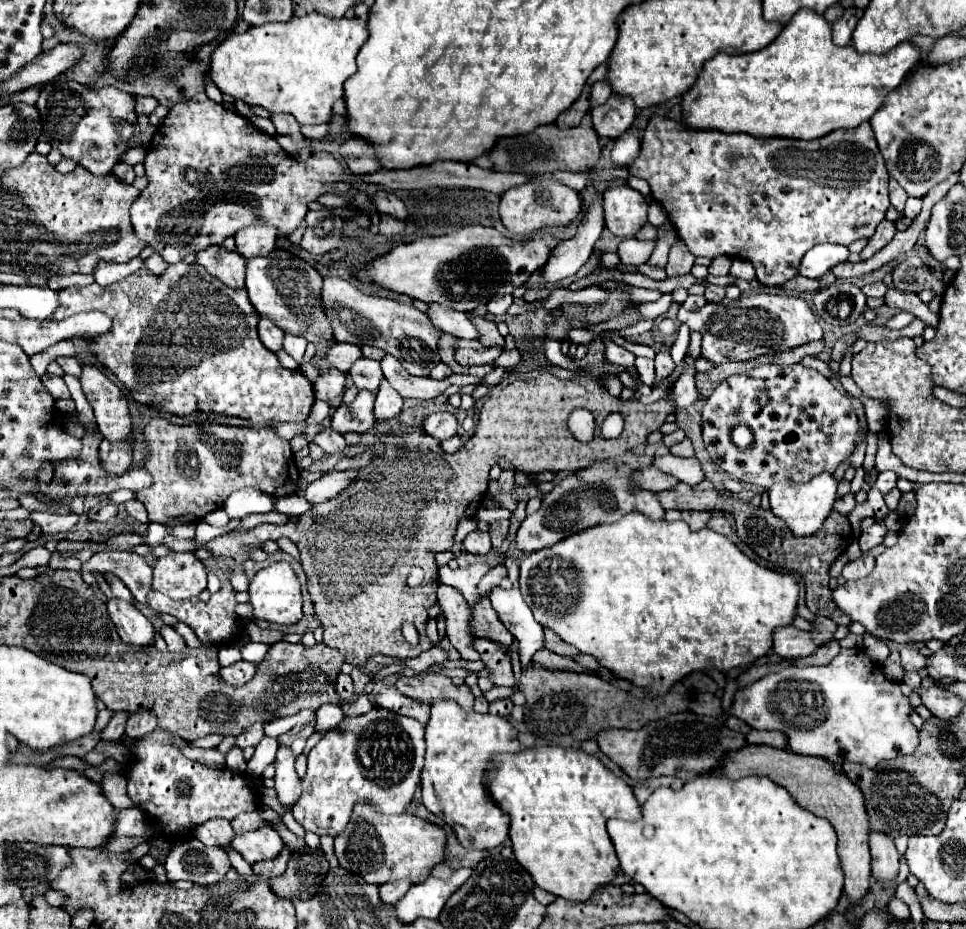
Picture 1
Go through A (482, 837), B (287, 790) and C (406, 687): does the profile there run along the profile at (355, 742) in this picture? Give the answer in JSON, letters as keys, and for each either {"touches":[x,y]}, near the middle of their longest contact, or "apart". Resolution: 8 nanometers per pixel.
{"A":{"touches":[424,755]},"B":{"touches":[301,794]},"C":"apart"}

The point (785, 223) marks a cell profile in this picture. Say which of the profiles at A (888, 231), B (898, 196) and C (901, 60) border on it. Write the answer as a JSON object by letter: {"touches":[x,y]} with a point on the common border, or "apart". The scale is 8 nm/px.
{"A":{"touches":[876,228]},"B":{"touches":[888,191]},"C":{"touches":[771,136]}}

